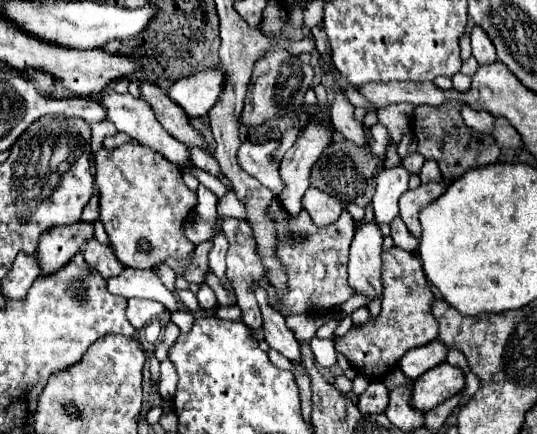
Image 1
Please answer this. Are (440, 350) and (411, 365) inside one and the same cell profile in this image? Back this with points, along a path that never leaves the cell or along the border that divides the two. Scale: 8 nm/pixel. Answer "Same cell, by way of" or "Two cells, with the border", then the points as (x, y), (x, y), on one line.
Same cell, by way of (415, 370)

